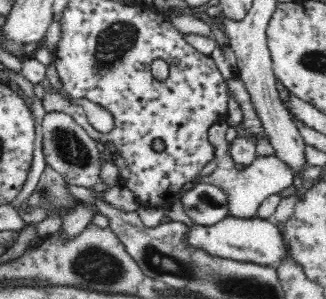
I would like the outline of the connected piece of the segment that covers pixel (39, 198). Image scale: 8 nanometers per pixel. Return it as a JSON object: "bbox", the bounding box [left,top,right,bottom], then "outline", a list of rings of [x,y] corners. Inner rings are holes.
{"bbox":[24,166,81,218],"outline":[[[46,166],[34,191],[26,198],[24,206],[44,209],[48,212],[46,218],[62,218],[63,212],[71,213],[81,203],[66,186],[67,183],[62,175],[50,166]]]}

